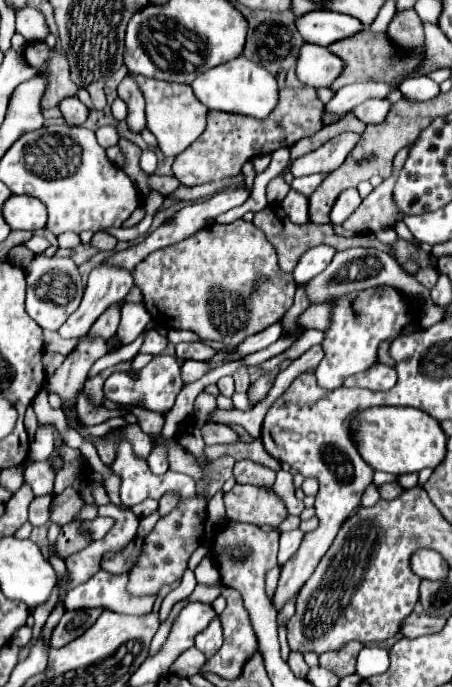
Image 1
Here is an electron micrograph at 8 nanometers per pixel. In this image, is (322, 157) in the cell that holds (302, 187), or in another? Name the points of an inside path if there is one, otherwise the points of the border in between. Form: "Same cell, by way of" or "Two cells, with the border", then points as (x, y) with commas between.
Two cells, with the border (293, 178), (302, 178), (308, 175), (315, 174), (326, 175)

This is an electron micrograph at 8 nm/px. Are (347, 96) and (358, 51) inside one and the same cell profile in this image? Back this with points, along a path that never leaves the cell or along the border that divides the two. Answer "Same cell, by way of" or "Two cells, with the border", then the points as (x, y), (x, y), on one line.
Two cells, with the border (335, 93), (338, 89), (341, 89), (346, 85), (357, 82), (371, 82), (371, 80), (389, 82), (389, 84), (393, 84), (394, 87)

